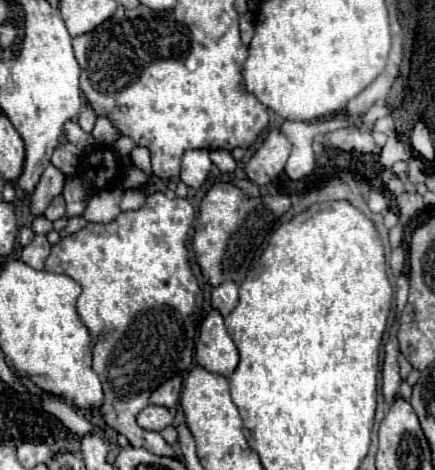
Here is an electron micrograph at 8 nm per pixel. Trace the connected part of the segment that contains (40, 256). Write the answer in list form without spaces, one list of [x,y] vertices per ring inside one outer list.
[[[35,235],[35,239],[27,247],[23,247],[21,259],[33,269],[43,269],[49,251],[51,251],[51,245],[49,245],[47,237],[45,235]]]

